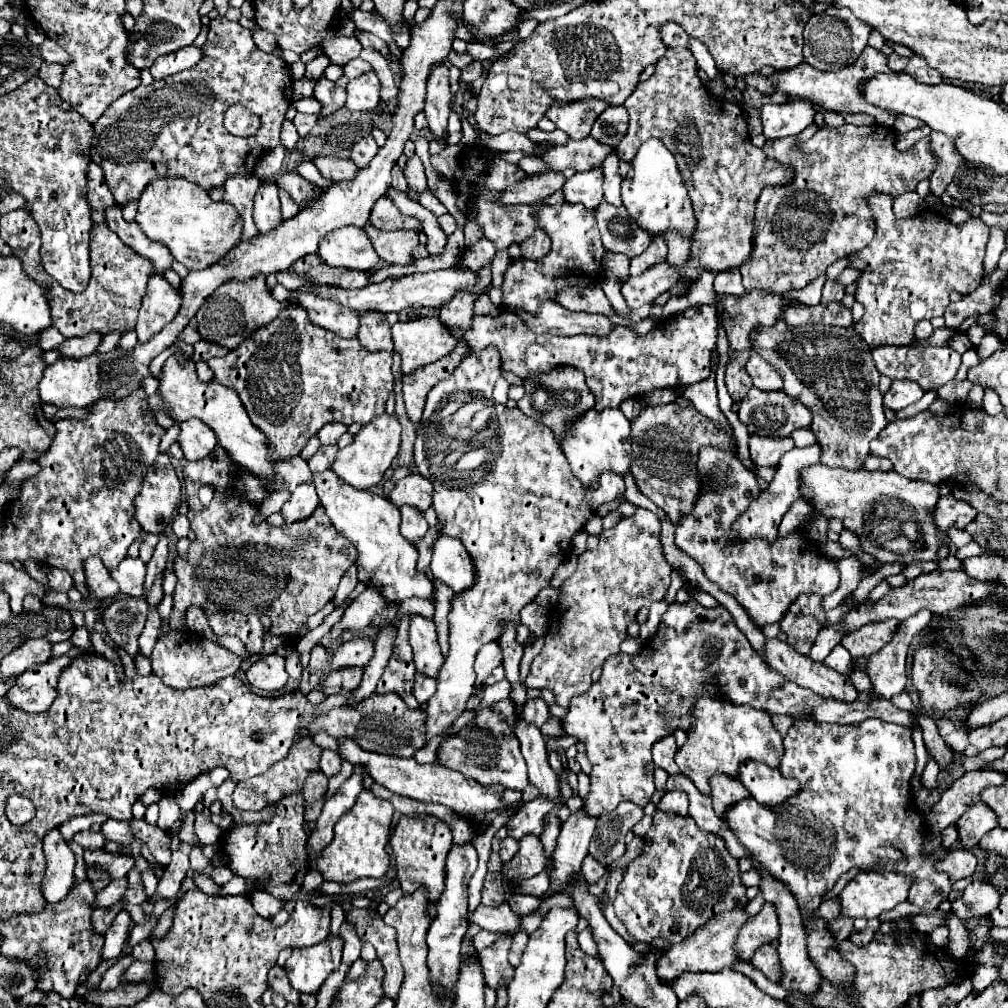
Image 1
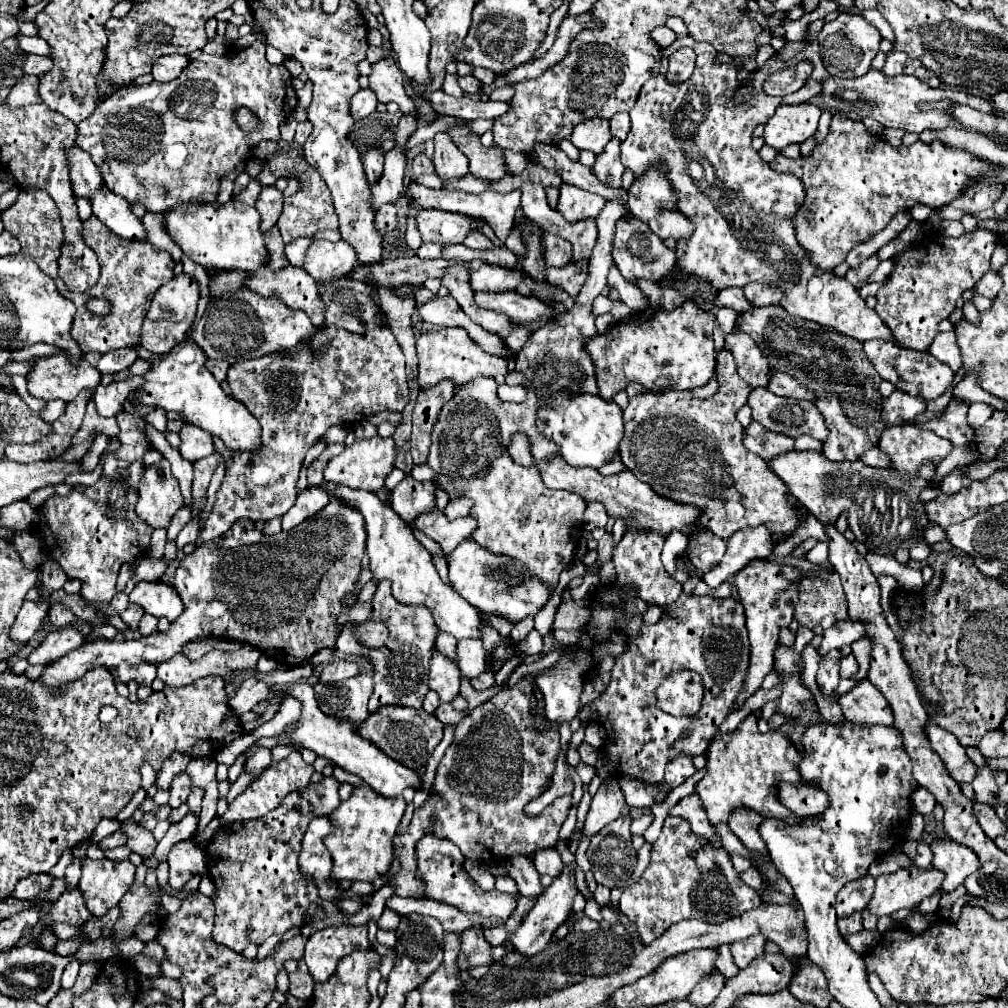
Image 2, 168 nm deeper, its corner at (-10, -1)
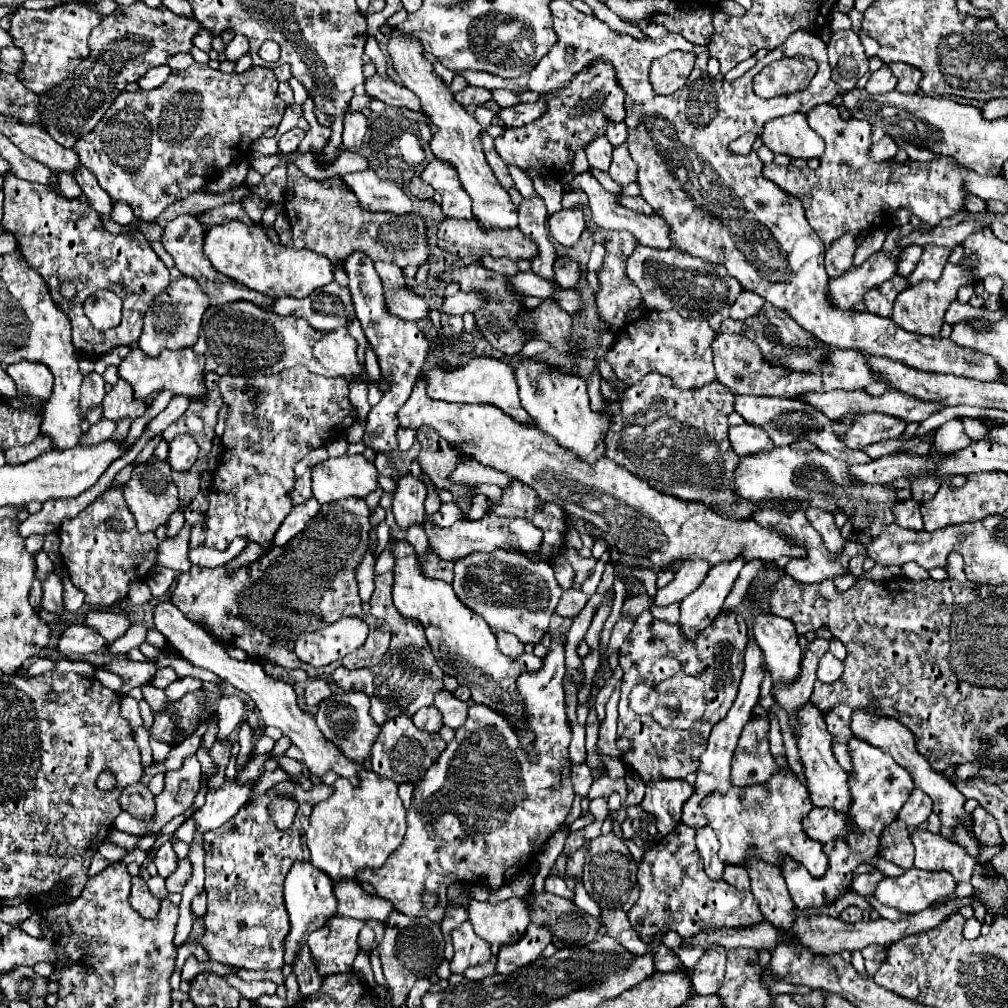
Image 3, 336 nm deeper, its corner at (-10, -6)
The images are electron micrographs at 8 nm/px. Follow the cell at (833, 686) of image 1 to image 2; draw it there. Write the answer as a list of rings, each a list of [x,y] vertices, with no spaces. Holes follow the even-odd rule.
[[[859,682],[849,694],[839,698],[839,706],[843,708],[845,720],[865,726],[893,726],[893,714],[889,702],[883,694],[869,682]]]

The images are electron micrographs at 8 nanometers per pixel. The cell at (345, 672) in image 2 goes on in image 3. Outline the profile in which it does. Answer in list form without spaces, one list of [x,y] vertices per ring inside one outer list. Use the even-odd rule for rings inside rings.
[[[311,677],[307,687],[305,687],[305,701],[307,705],[317,705],[321,699],[325,699],[329,695],[329,681],[325,679],[317,679],[317,677]]]

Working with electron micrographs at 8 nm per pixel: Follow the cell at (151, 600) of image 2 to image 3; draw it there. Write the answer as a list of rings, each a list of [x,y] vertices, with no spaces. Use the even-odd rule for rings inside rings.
[[[169,599],[165,601],[159,601],[155,605],[155,615],[153,615],[153,621],[155,621],[155,627],[167,637],[167,641],[187,659],[191,661],[195,667],[203,667],[203,669],[209,669],[213,673],[217,673],[223,681],[235,685],[237,689],[245,691],[249,695],[249,699],[257,705],[259,709],[259,715],[263,719],[265,725],[273,725],[277,729],[283,731],[285,737],[291,739],[291,743],[295,747],[301,749],[303,757],[305,757],[305,763],[307,763],[307,769],[313,773],[313,775],[325,775],[329,771],[335,771],[337,775],[341,777],[347,777],[353,785],[355,783],[361,783],[359,781],[359,771],[367,769],[365,763],[355,763],[351,759],[347,759],[343,755],[343,751],[329,739],[323,737],[323,733],[319,731],[317,723],[315,723],[315,717],[309,713],[309,711],[303,711],[297,703],[297,693],[293,689],[291,683],[287,681],[281,681],[281,679],[273,679],[269,677],[261,663],[253,661],[253,659],[247,659],[247,661],[235,661],[227,655],[227,651],[215,641],[211,639],[211,635],[207,631],[203,631],[199,625],[195,625],[193,621],[189,621],[185,617],[185,613],[181,613]]]

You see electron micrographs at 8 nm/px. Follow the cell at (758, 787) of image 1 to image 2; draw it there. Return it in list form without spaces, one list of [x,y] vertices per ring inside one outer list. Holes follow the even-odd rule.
[[[801,782],[799,788],[783,784],[779,790],[779,798],[799,818],[821,816],[829,806],[827,792],[823,792],[819,788],[811,788],[805,782]]]

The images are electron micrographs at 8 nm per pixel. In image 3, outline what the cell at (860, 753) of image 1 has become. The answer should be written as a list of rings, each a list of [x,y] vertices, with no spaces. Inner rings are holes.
[[[853,737],[849,741],[849,755],[853,761],[853,771],[849,773],[849,789],[851,789],[851,807],[847,811],[847,827],[851,831],[845,837],[837,837],[833,843],[825,843],[823,851],[829,859],[829,869],[823,877],[813,877],[801,863],[795,859],[785,857],[781,863],[781,873],[787,881],[789,893],[793,897],[793,903],[797,909],[807,911],[807,909],[821,909],[843,897],[853,881],[853,871],[857,865],[861,865],[867,859],[873,859],[879,853],[879,839],[881,833],[887,825],[891,825],[903,803],[907,801],[909,793],[913,791],[913,779],[911,775],[895,763],[895,759],[877,747],[869,745],[863,739]]]

